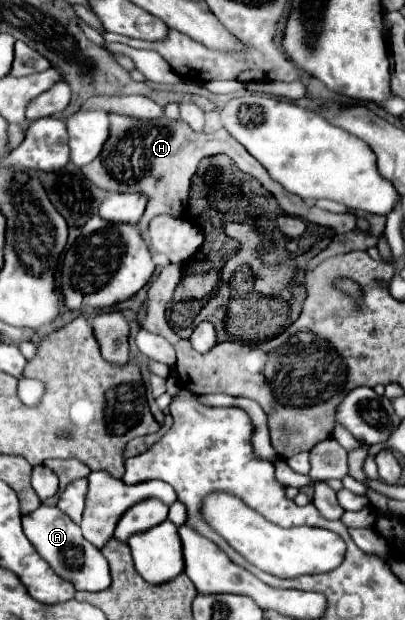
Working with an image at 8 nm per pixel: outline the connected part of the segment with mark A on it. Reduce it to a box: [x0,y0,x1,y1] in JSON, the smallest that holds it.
[23,503,111,591]

